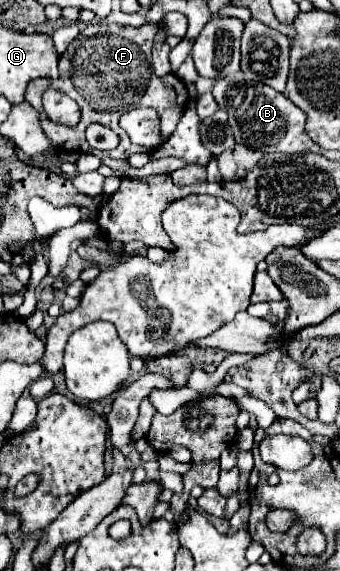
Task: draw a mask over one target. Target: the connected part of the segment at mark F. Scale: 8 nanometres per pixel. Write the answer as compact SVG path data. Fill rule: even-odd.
M147 23L141 27L131 25L89 25L85 27L73 43L67 47L67 51L59 59L59 77L57 79L33 79L25 91L25 101L33 105L33 109L39 113L39 121L43 127L43 133L51 141L51 145L59 151L73 151L73 153L95 153L97 157L115 157L115 159L129 159L131 153L145 151L143 147L137 147L131 143L131 139L121 131L119 117L127 109L137 107L153 107L161 117L161 135L163 139L169 139L169 135L175 131L185 105L187 105L187 91L181 79L175 75L155 77L151 71L151 47L153 37L157 33L155 23ZM53 85L59 91L65 91L71 99L79 103L81 109L81 121L75 127L69 125L57 125L53 123L41 105L41 93ZM89 123L101 123L111 127L119 137L121 143L113 151L89 151L89 143L85 139L85 127Z

